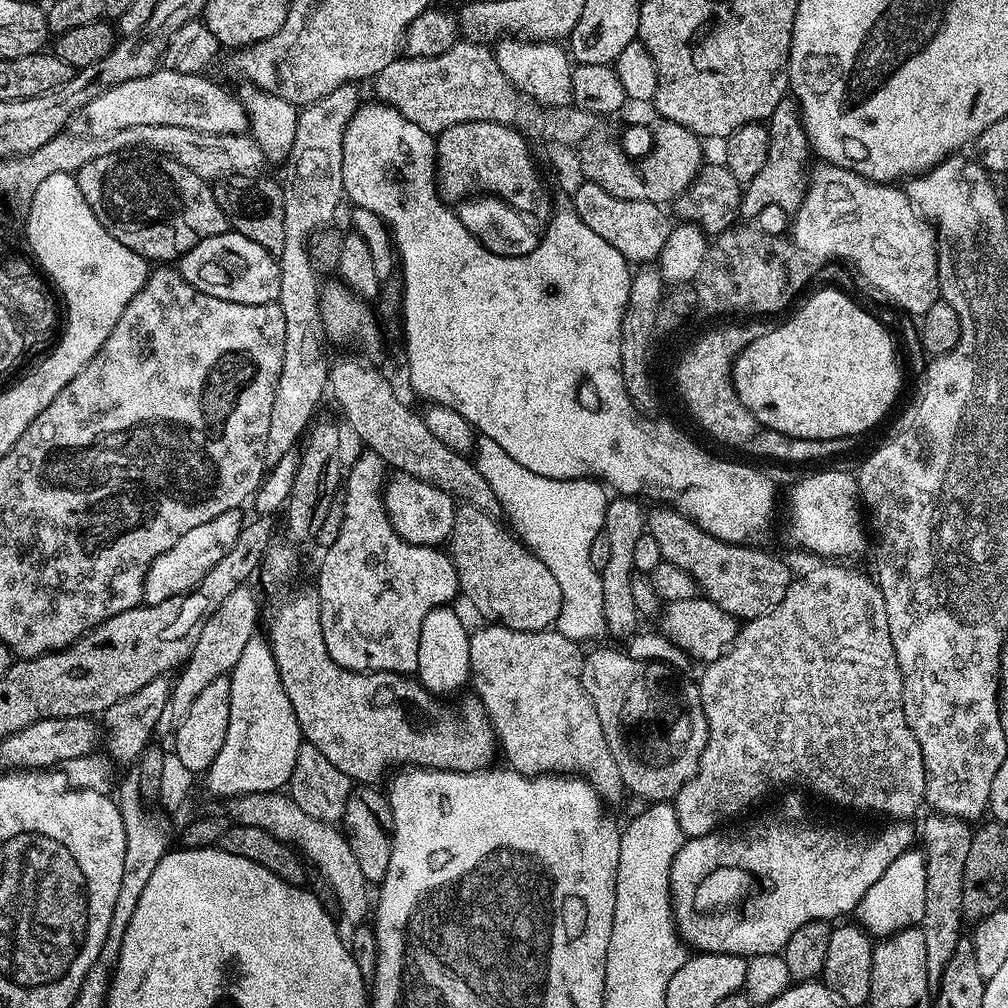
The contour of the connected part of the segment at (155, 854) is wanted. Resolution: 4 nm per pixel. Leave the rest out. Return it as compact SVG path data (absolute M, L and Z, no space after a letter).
M135 770L127 771L128 774L119 779L116 788L116 801L122 814L123 830L126 833L126 851L122 864L122 879L118 886L117 901L114 902L110 916L110 927L107 934L112 936L125 936L126 926L133 917L134 909L138 906L138 899L141 898L143 890L146 890L146 883L154 874L158 862L169 851L168 836L170 834L170 819L163 811L154 812L141 796L139 775Z

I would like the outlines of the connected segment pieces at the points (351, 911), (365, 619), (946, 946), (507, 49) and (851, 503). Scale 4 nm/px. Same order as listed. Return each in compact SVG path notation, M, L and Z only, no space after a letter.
M283 791L246 793L235 801L230 816L235 823L246 826L258 826L258 830L266 830L274 834L283 844L291 844L302 853L303 859L312 864L324 875L326 883L332 887L336 895L336 904L340 907L339 919L357 926L365 923L370 916L370 896L368 888L370 882L362 874L358 866L358 858L354 858L354 850L350 850L347 835L336 824L327 824L318 818L310 818L298 802L294 802L291 795Z
M367 450L361 451L361 456L352 464L352 469L347 469L346 479L342 484L342 499L344 501L344 513L342 514L342 530L335 540L334 546L323 549L324 561L320 564L320 577L316 580L314 591L320 598L320 617L322 618L322 638L326 642L326 650L330 650L330 658L338 662L351 672L398 672L401 674L415 673L418 667L418 638L422 634L422 621L430 610L443 608L453 603L452 599L458 596L460 592L460 583L456 567L452 561L451 555L447 551L431 544L411 544L406 542L394 530L394 526L388 517L388 511L384 509L384 485L386 483L386 465L384 459L377 452Z
M928 814L924 820L924 845L922 851L926 862L926 914L920 919L919 927L926 942L926 970L928 983L939 984L954 946L962 938L962 874L966 870L966 853L974 828L967 820L953 816Z
M505 35L495 41L494 51L496 61L510 78L510 82L522 94L534 98L549 110L563 110L572 104L572 69L573 61L569 53L560 49L559 43L550 40L526 40L515 36Z
M828 468L825 472L812 472L804 476L788 492L788 536L800 548L820 556L816 558L844 558L854 556L864 548L864 524L860 521L862 501L860 486L855 475L840 468Z

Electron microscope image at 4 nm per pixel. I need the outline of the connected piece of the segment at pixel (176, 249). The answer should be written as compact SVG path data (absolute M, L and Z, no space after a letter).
M129 150L102 154L102 158L86 162L75 177L76 184L82 190L82 198L86 198L90 210L94 210L94 218L98 218L98 222L102 222L102 226L106 226L106 230L122 242L122 246L130 246L134 254L143 256L149 262L179 261L181 255L198 246L198 242L229 231L229 218L222 206L218 206L212 184L198 178L194 170L186 170L186 166L178 166L178 162L156 152Z

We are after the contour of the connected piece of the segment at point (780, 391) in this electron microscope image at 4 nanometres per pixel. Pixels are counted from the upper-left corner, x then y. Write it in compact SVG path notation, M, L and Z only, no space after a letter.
M824 288L821 292L814 293L785 324L780 324L777 328L769 327L762 338L754 338L750 346L746 346L736 355L736 361L732 364L732 385L742 406L746 406L746 410L750 410L750 414L754 414L767 431L811 440L829 440L843 436L856 438L859 432L870 431L895 406L896 399L900 396L900 360L896 357L896 344L892 341L891 334L862 305L855 304L846 293L839 292L836 288Z

